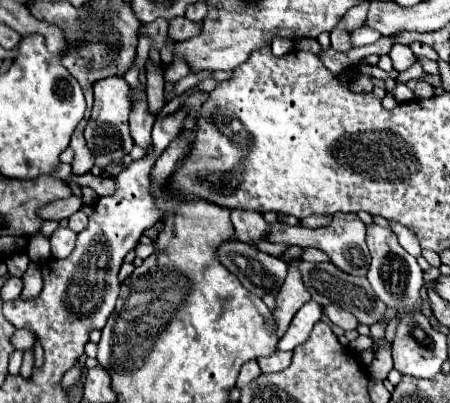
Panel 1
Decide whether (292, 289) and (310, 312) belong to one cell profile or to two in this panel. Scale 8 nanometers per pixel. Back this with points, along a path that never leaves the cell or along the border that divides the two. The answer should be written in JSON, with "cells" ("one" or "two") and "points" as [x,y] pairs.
{"cells":"two","points":[[278,340],[281,340],[287,332],[292,318],[295,317],[295,313],[311,300]]}

